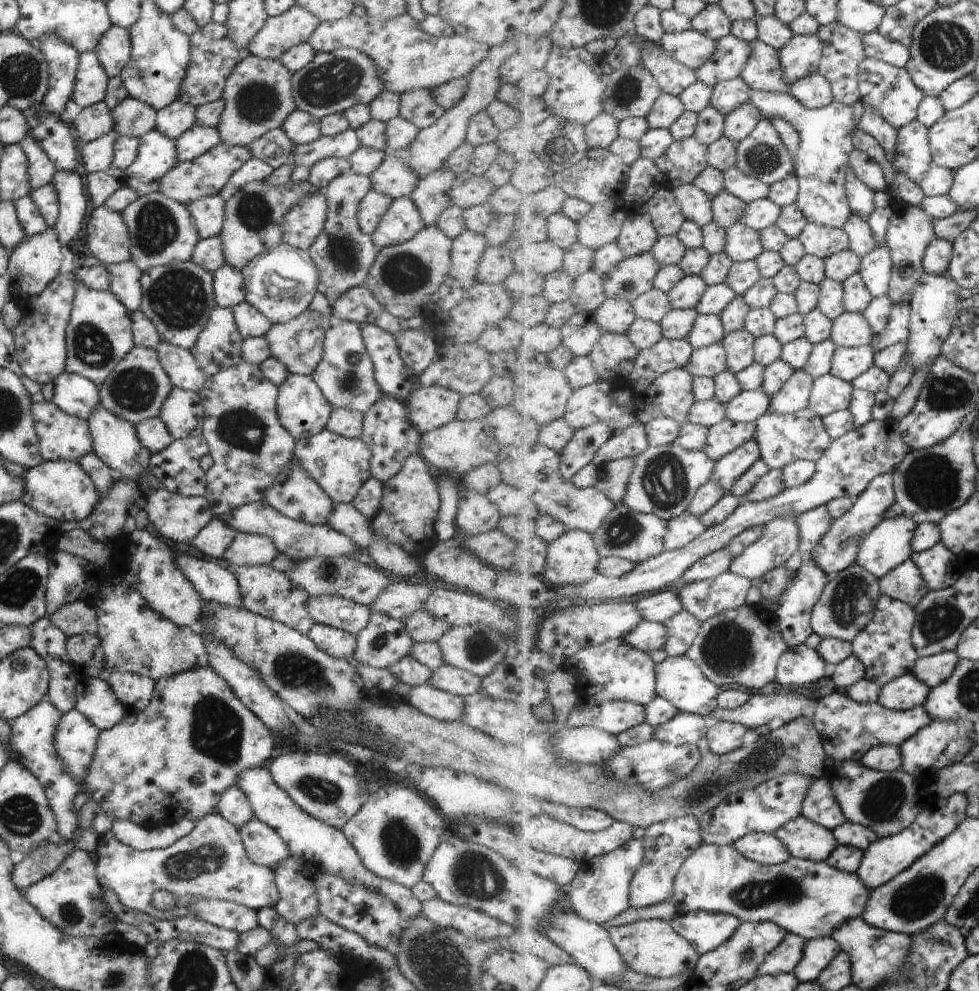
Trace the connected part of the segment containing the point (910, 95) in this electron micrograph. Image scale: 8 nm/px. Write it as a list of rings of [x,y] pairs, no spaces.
[[[866,57],[860,72],[861,93],[866,105],[879,110],[888,122],[898,129],[918,120],[921,102],[925,100],[925,92],[913,81],[912,75],[906,69],[892,66],[890,63]]]

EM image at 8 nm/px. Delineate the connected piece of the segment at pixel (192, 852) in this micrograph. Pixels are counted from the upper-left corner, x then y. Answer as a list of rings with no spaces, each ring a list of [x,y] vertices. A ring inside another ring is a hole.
[[[218,813],[203,816],[190,834],[168,849],[137,851],[118,842],[110,830],[99,839],[96,852],[97,881],[100,886],[104,890],[113,890],[127,909],[163,921],[190,914],[186,908],[193,899],[230,901],[257,911],[274,907],[280,900],[274,871],[248,858],[238,828]],[[159,890],[172,890],[173,895],[182,902],[181,910],[158,912],[152,906],[152,895]]]

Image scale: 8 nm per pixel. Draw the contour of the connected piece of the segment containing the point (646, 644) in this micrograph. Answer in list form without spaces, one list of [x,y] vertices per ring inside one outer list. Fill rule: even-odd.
[[[644,620],[638,628],[626,633],[624,640],[640,650],[652,652],[665,648],[669,641],[669,630],[664,623]]]

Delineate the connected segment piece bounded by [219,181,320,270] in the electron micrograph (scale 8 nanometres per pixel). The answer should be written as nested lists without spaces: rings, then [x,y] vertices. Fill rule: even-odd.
[[[266,181],[243,186],[228,202],[225,202],[225,217],[219,234],[225,264],[242,270],[253,258],[280,246],[283,214],[287,213],[295,202],[307,199],[309,194],[316,193],[320,193],[320,190],[310,182],[296,185],[290,181],[280,188],[267,185]]]

